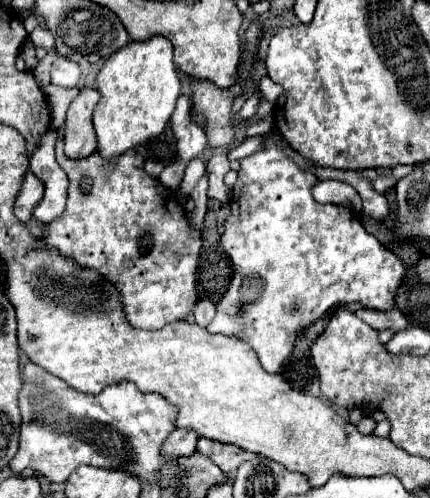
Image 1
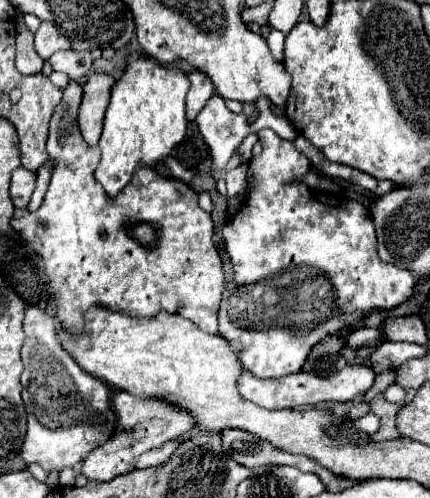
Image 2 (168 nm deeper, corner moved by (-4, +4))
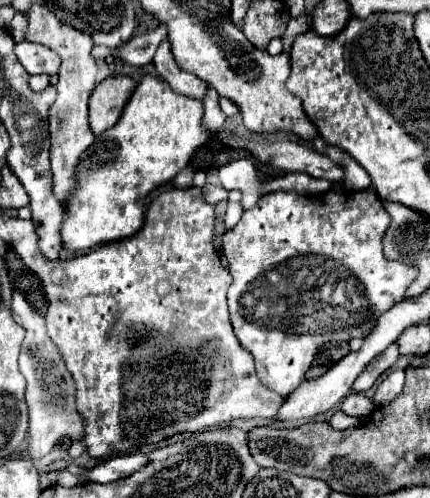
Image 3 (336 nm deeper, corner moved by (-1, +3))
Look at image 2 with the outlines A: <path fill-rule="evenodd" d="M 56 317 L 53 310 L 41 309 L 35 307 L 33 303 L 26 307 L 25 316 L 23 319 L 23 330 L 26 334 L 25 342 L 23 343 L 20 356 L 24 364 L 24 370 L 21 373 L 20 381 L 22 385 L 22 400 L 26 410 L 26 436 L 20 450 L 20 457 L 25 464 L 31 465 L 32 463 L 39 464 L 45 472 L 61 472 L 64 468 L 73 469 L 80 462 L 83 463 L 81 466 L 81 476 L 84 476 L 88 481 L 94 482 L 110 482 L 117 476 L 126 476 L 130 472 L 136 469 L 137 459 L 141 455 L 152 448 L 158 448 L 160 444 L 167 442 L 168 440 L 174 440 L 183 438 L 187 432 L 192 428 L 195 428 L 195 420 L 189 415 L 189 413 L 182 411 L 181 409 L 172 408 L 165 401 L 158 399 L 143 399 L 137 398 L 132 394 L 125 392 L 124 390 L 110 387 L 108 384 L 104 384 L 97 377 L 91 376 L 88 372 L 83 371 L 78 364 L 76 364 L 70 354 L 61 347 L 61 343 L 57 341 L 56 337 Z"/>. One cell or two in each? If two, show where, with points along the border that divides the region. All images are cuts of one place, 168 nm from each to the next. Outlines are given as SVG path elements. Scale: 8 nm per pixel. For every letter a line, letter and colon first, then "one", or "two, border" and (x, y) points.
A: two, border (112, 387), (111, 403), (116, 413), (115, 432), (105, 443), (95, 447), (82, 462)

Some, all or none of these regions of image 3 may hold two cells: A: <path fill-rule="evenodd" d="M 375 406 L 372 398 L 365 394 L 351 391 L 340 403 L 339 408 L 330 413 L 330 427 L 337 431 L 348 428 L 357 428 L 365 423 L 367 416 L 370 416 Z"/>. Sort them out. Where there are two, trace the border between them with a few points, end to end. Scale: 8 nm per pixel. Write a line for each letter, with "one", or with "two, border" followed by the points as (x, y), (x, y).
A: two, border (339, 409), (349, 416), (366, 417)

